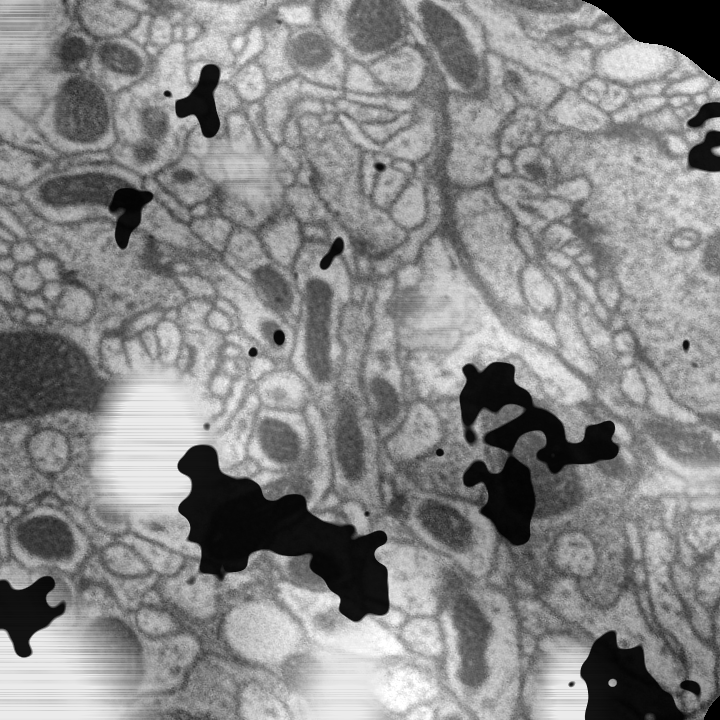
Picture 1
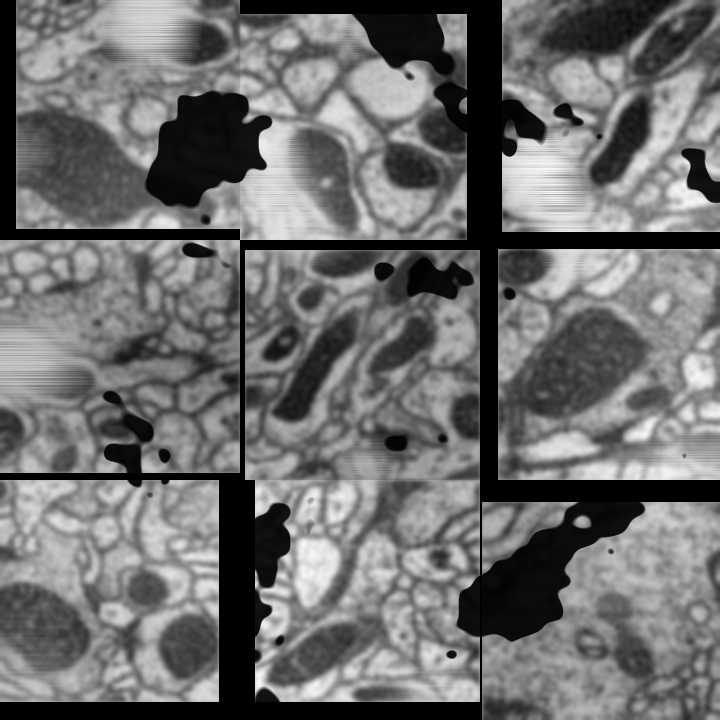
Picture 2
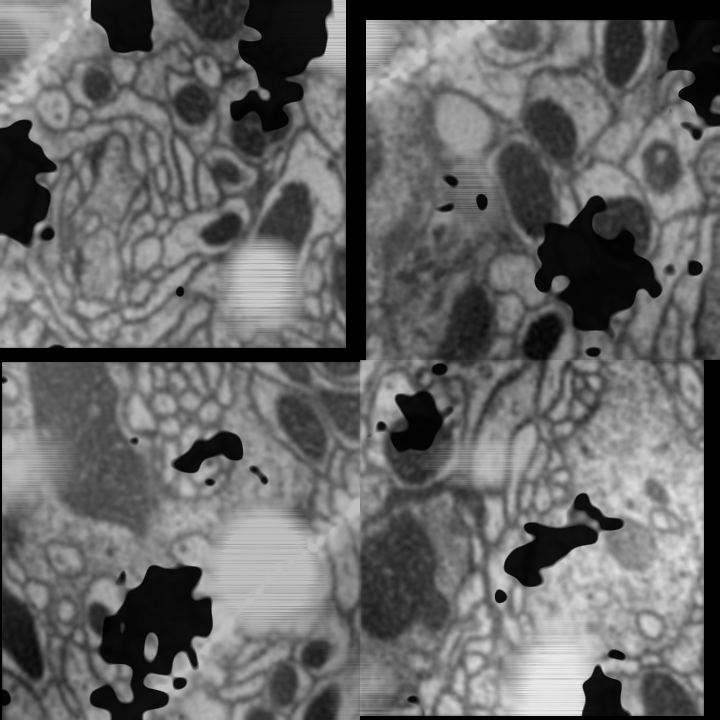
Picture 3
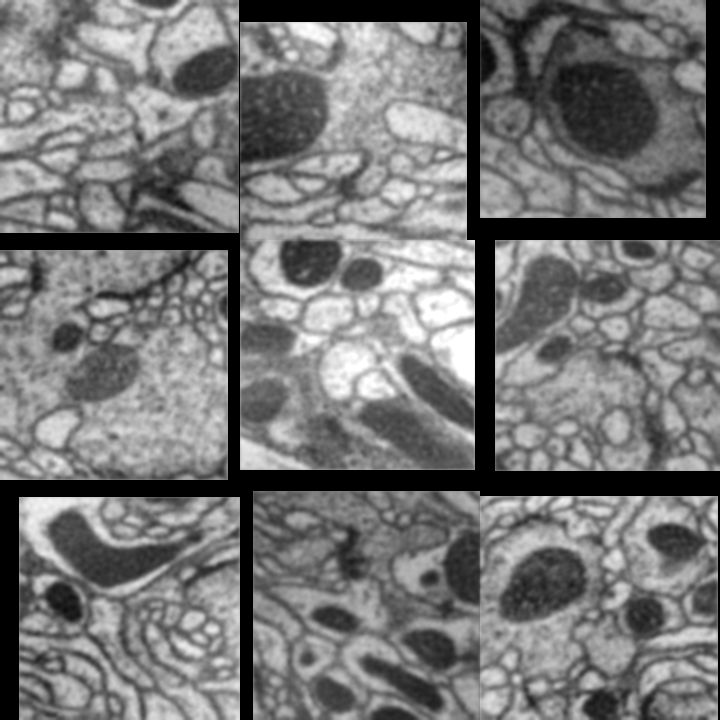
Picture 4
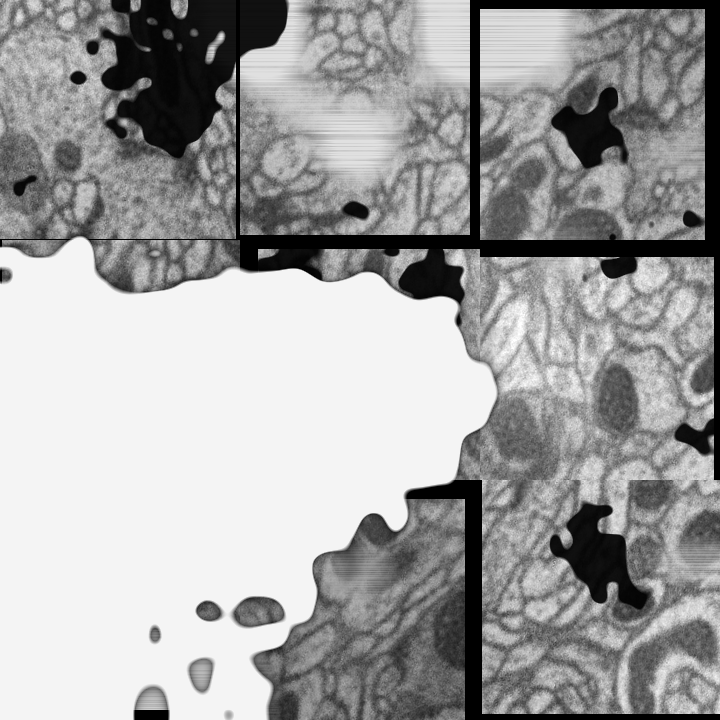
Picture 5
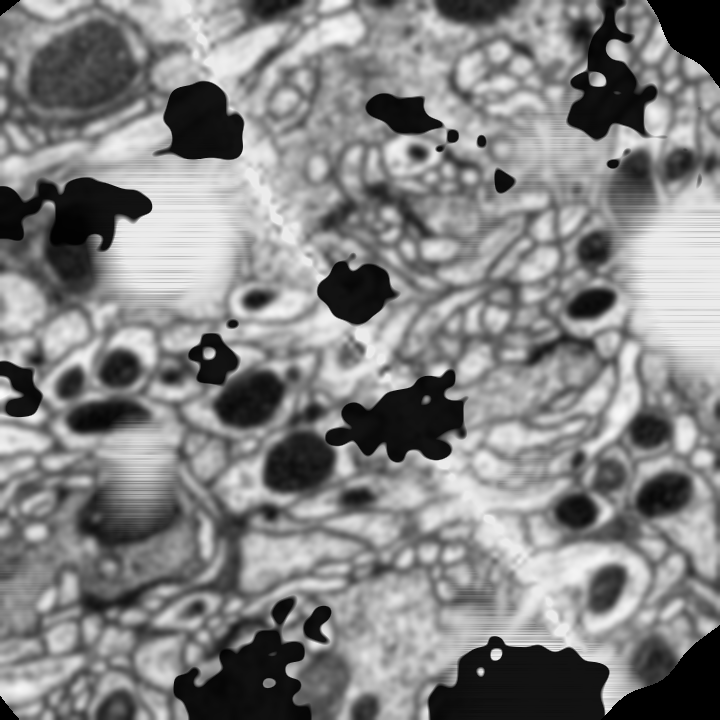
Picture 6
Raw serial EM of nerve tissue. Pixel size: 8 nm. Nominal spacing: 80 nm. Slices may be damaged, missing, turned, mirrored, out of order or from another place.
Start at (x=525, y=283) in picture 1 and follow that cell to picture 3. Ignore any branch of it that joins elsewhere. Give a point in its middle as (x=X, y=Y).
(x=526, y=437)

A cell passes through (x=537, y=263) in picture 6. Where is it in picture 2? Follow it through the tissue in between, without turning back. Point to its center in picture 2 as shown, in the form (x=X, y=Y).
(x=193, y=395)

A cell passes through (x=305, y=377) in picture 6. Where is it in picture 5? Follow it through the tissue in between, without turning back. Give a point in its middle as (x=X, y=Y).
(x=517, y=216)

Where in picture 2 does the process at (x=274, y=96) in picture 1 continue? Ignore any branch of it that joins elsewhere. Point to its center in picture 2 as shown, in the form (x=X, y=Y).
(x=152, y=531)

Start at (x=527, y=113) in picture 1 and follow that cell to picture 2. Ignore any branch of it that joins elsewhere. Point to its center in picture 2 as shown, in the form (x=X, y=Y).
(x=396, y=611)

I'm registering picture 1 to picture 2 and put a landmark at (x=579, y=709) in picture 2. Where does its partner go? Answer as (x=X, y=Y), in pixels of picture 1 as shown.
(x=709, y=177)

